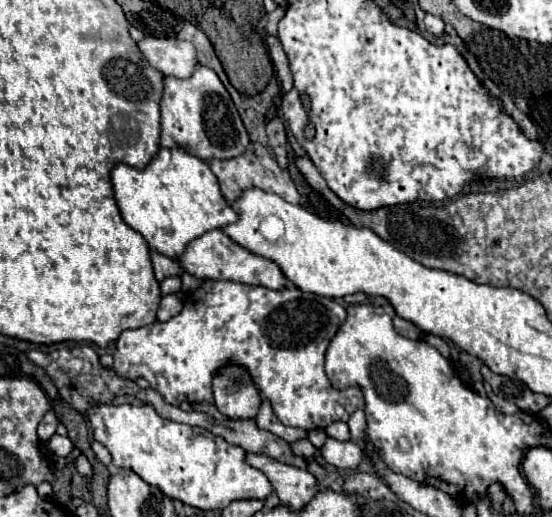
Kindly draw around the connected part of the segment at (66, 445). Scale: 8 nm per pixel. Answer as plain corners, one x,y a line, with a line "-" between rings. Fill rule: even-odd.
54,434
50,440
48,440
48,448
56,454
56,456
70,456
70,452
72,452
72,442
70,442
70,438
68,436
58,436
58,434

